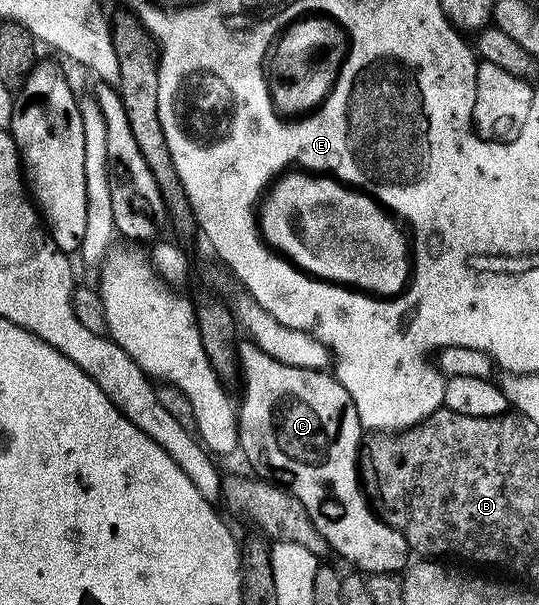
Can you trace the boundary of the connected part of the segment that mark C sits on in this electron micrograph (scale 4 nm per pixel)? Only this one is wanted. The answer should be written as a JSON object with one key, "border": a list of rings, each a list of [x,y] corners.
{"border":[[[255,344],[239,345],[237,350],[238,365],[240,367],[240,383],[242,382],[242,406],[237,407],[238,416],[238,444],[241,453],[246,453],[246,458],[250,461],[250,466],[255,475],[260,479],[269,479],[271,483],[285,488],[294,494],[295,498],[300,500],[305,517],[308,522],[318,529],[318,534],[343,558],[346,562],[351,562],[351,567],[357,568],[359,571],[365,572],[370,576],[394,576],[399,572],[405,571],[408,566],[406,562],[406,554],[408,555],[408,547],[404,536],[400,536],[400,532],[396,532],[391,526],[387,526],[381,517],[366,503],[366,498],[362,495],[362,486],[358,483],[358,445],[363,445],[364,431],[360,424],[360,416],[356,412],[356,404],[352,400],[352,396],[348,392],[348,388],[344,388],[344,384],[340,384],[337,377],[333,373],[323,370],[309,370],[308,368],[292,367],[291,364],[281,363],[280,360],[273,359],[261,350]]]}

